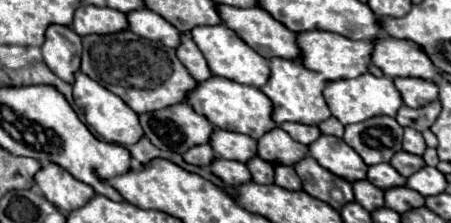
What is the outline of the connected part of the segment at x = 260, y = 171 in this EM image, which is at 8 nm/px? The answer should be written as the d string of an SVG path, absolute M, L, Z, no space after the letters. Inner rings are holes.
M252 158L248 162L248 168L252 172L252 180L258 184L274 184L274 166L270 162L264 162L262 158Z

